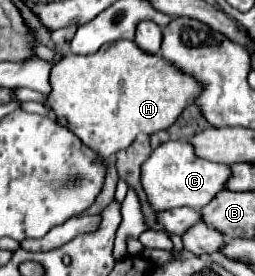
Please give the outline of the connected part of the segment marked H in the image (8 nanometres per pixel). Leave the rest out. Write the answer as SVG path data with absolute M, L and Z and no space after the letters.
M124 39L104 45L98 53L92 55L66 55L60 63L54 65L50 83L52 93L48 95L48 107L56 113L64 127L82 139L82 143L98 151L102 161L108 161L116 151L126 149L140 133L152 135L156 131L168 129L204 89L204 85L192 75L186 75L160 55L146 55L134 41Z

